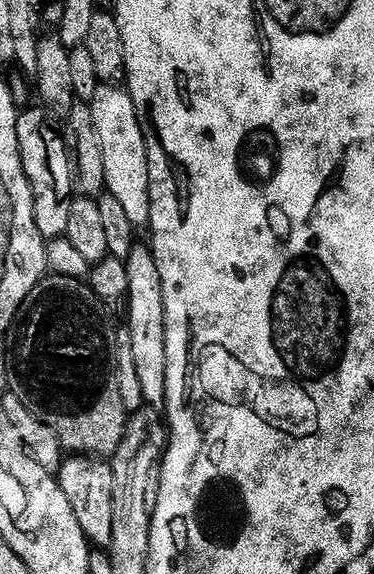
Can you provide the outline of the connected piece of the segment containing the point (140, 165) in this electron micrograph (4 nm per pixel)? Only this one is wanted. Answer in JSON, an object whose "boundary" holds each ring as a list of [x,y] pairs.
{"boundary":[[[101,86],[90,100],[89,107],[93,114],[93,130],[101,146],[101,162],[105,164],[106,195],[117,198],[135,229],[146,229],[151,223],[149,158],[147,142],[143,139],[143,124],[139,120],[133,98],[126,87]]]}

